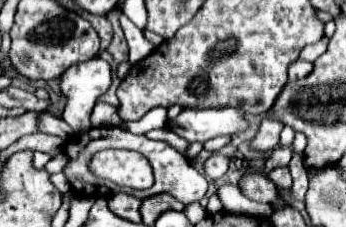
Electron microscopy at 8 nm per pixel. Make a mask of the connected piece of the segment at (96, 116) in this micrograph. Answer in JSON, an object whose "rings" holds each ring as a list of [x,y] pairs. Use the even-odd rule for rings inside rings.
{"rings":[[[97,101],[93,108],[93,119],[91,121],[101,121],[93,123],[93,127],[103,127],[103,125],[119,125],[122,123],[117,107],[103,101]]]}

